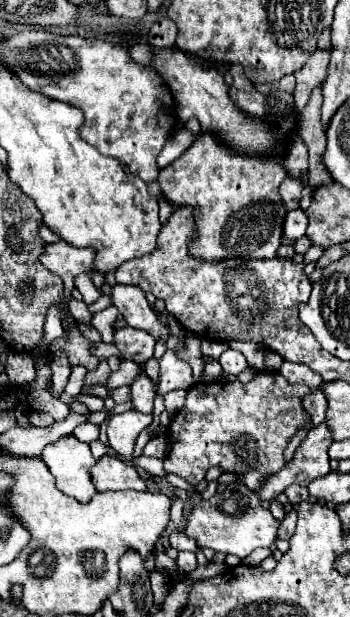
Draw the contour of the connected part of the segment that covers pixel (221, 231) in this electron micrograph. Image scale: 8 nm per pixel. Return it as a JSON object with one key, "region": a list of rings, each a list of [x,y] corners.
{"region":[[[200,134],[198,140],[172,164],[160,170],[158,186],[166,202],[176,204],[178,208],[190,206],[194,210],[196,238],[188,244],[188,254],[202,262],[218,262],[228,258],[274,258],[278,246],[282,244],[282,222],[286,216],[284,206],[280,204],[278,186],[286,178],[282,158],[274,156],[272,160],[252,160],[248,156],[236,156],[228,152],[214,136]]]}

